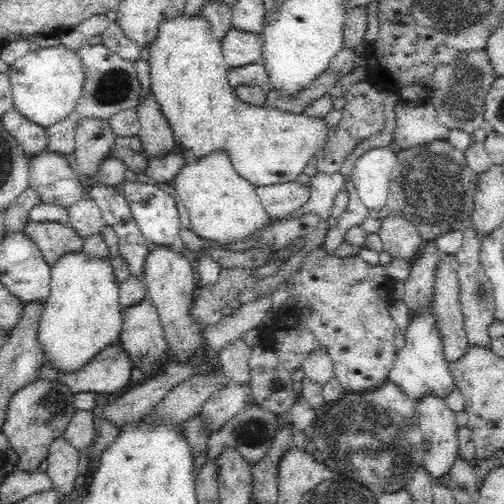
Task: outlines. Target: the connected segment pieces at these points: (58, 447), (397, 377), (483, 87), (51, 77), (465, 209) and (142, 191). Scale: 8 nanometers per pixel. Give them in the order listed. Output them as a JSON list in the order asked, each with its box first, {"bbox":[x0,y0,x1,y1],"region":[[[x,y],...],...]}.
[{"bbox":[45,437,80,498],"region":[[[63,437],[52,444],[46,458],[48,467],[45,473],[52,479],[53,487],[63,498],[72,497],[76,492],[74,482],[80,473],[78,452],[79,450]]]},{"bbox":[388,302,455,400],"region":[[[428,302],[426,306],[418,308],[414,315],[409,315],[404,346],[397,352],[388,380],[398,383],[402,391],[414,400],[421,399],[426,393],[434,393],[445,398],[455,386],[449,364],[444,355],[442,336],[437,328],[433,304]]]},{"bbox":[426,49,497,133],"region":[[[486,49],[458,51],[454,60],[436,65],[433,81],[427,86],[426,100],[436,107],[437,119],[449,129],[464,129],[473,133],[477,128],[485,127],[484,104],[486,96],[492,91],[497,79],[494,67]]]},{"bbox":[8,43,84,127],"region":[[[64,43],[20,56],[10,65],[8,73],[12,83],[14,109],[33,123],[47,127],[62,120],[74,110],[81,98],[84,65],[76,51]]]},{"bbox":[386,139,479,242],"region":[[[436,139],[412,148],[400,149],[396,156],[397,162],[390,176],[386,204],[390,212],[406,217],[419,230],[424,242],[451,230],[461,231],[470,223],[479,173],[470,168],[464,151],[456,149],[447,139]]]},{"bbox":[124,180,180,245],"region":[[[124,180],[124,197],[141,233],[152,243],[171,245],[180,234],[176,199],[155,185]]]}]

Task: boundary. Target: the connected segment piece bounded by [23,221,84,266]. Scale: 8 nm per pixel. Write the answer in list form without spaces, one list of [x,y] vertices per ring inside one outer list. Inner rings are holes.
[[[27,222],[23,228],[28,239],[40,247],[44,259],[50,266],[59,256],[67,252],[82,252],[83,238],[68,223],[61,222]]]

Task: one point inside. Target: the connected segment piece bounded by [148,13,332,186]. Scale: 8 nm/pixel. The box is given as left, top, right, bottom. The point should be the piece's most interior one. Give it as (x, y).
(266, 145)

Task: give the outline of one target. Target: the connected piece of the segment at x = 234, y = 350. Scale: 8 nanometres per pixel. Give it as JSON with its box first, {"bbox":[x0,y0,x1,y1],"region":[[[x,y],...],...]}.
{"bbox":[218,339,252,383],"region":[[[237,339],[230,344],[230,347],[222,350],[218,366],[227,372],[231,381],[250,383],[252,379],[251,357],[252,347],[243,340]]]}

